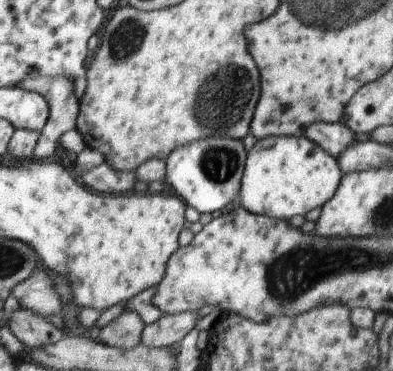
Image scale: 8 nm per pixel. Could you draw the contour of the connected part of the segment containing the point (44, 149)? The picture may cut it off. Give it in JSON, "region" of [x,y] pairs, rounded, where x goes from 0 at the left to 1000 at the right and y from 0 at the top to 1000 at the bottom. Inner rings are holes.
{"region":[[[69,205],[46,229],[102,251],[125,275],[127,313],[102,353],[84,418],[102,431],[132,429],[155,364],[193,342],[201,299],[191,221],[165,205]]]}

